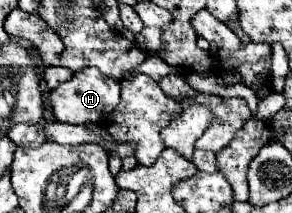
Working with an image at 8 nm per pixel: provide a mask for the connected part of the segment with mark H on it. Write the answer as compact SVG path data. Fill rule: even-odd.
M85 68L85 70L75 72L71 80L57 86L51 92L49 100L51 100L53 114L59 122L65 122L65 124L103 124L105 118L109 118L109 114L117 108L119 94L121 94L119 82L115 82L113 78L105 78L105 74L101 74L97 68Z

